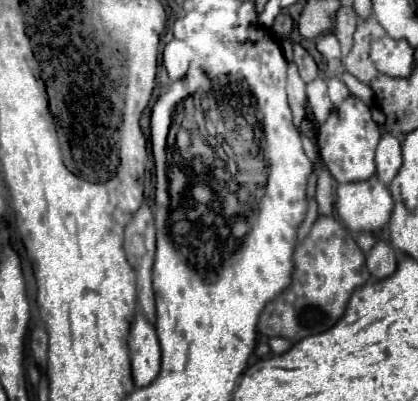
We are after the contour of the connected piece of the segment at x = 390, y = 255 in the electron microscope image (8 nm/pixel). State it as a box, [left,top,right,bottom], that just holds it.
[367,241,397,279]

